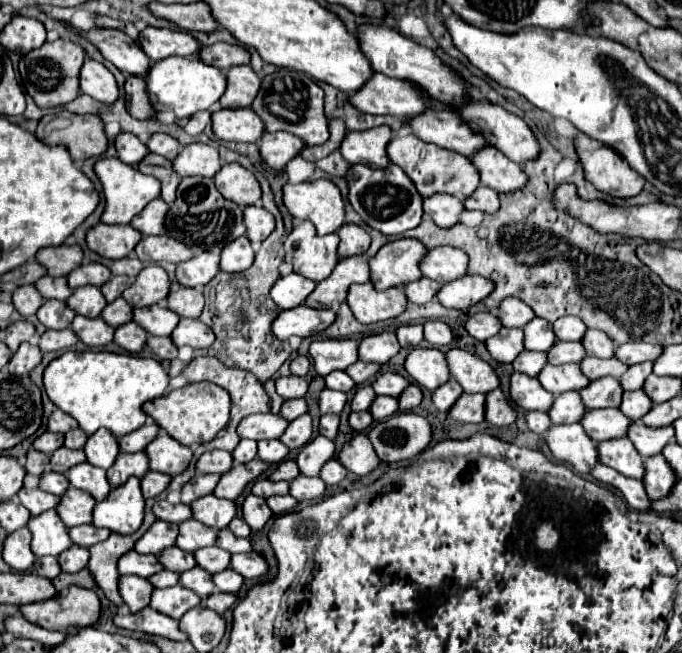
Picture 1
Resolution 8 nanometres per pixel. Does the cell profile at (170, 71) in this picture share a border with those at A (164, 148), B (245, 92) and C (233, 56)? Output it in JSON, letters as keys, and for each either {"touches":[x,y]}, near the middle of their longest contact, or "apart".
{"A":"apart","B":{"touches":[225,86]},"C":{"touches":[210,64]}}

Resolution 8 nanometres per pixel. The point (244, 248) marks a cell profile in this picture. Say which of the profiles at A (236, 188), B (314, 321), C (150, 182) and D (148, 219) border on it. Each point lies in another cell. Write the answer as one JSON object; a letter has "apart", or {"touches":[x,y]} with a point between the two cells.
{"A":"apart","B":"apart","C":"apart","D":"apart"}

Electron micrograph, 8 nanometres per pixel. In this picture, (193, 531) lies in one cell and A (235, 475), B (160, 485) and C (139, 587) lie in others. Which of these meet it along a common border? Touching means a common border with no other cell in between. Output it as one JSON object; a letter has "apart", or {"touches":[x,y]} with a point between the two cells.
{"A":"apart","B":"apart","C":"apart"}

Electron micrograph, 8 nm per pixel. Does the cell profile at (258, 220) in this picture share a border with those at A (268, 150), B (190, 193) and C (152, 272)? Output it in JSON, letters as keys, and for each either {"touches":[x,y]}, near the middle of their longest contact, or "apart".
{"A":"apart","B":{"touches":[244,221]},"C":"apart"}

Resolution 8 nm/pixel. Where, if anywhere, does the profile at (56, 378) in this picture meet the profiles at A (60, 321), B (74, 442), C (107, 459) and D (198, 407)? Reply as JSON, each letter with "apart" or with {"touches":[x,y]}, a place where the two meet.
{"A":"apart","B":{"touches":[84,430]},"C":{"touches":[104,428]},"D":{"touches":[149,400]}}

